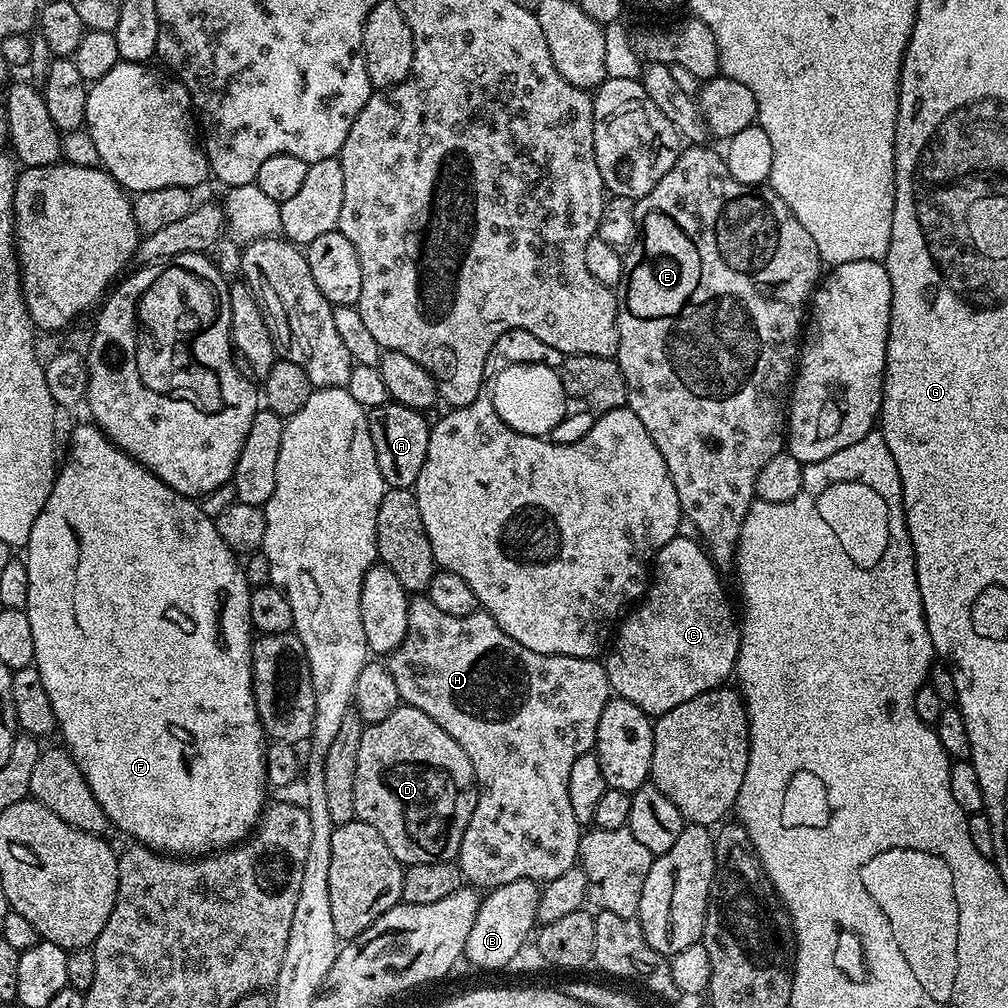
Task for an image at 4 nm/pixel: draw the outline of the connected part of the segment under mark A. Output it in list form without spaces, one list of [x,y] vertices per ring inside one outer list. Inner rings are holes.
[[[389,402],[368,412],[370,438],[374,442],[374,454],[388,488],[411,489],[418,474],[422,474],[422,462],[426,462],[426,446],[430,446],[430,424],[424,421],[425,413]]]

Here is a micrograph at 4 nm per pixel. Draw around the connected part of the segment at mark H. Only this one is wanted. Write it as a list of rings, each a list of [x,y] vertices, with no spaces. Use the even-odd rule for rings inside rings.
[[[416,594],[411,597],[408,605],[408,629],[406,638],[387,657],[386,663],[390,674],[394,674],[394,682],[398,686],[398,694],[401,701],[409,708],[422,710],[422,714],[430,714],[462,750],[466,750],[466,758],[470,758],[470,766],[474,766],[476,775],[476,805],[474,814],[470,818],[470,826],[466,826],[466,834],[462,838],[458,863],[463,879],[469,885],[480,890],[491,890],[498,886],[506,886],[506,882],[518,882],[519,880],[534,880],[547,882],[558,878],[558,874],[566,874],[566,870],[577,867],[580,854],[580,838],[582,825],[578,818],[574,818],[574,809],[570,807],[570,769],[582,754],[593,751],[596,746],[596,731],[598,730],[598,718],[602,718],[602,710],[606,710],[610,699],[608,686],[608,669],[599,659],[589,658],[583,660],[577,656],[547,656],[538,654],[534,650],[526,650],[488,612],[477,610],[465,616],[454,614],[442,614],[434,602],[428,600],[427,595]]]

